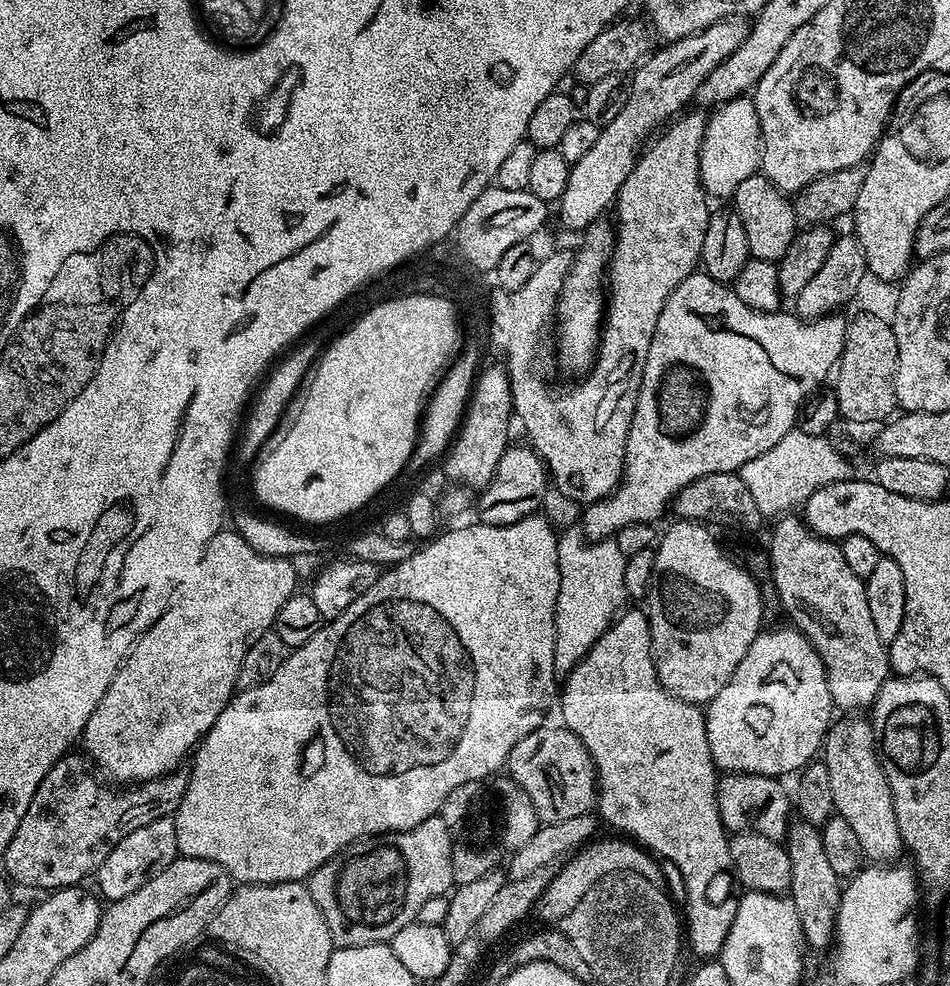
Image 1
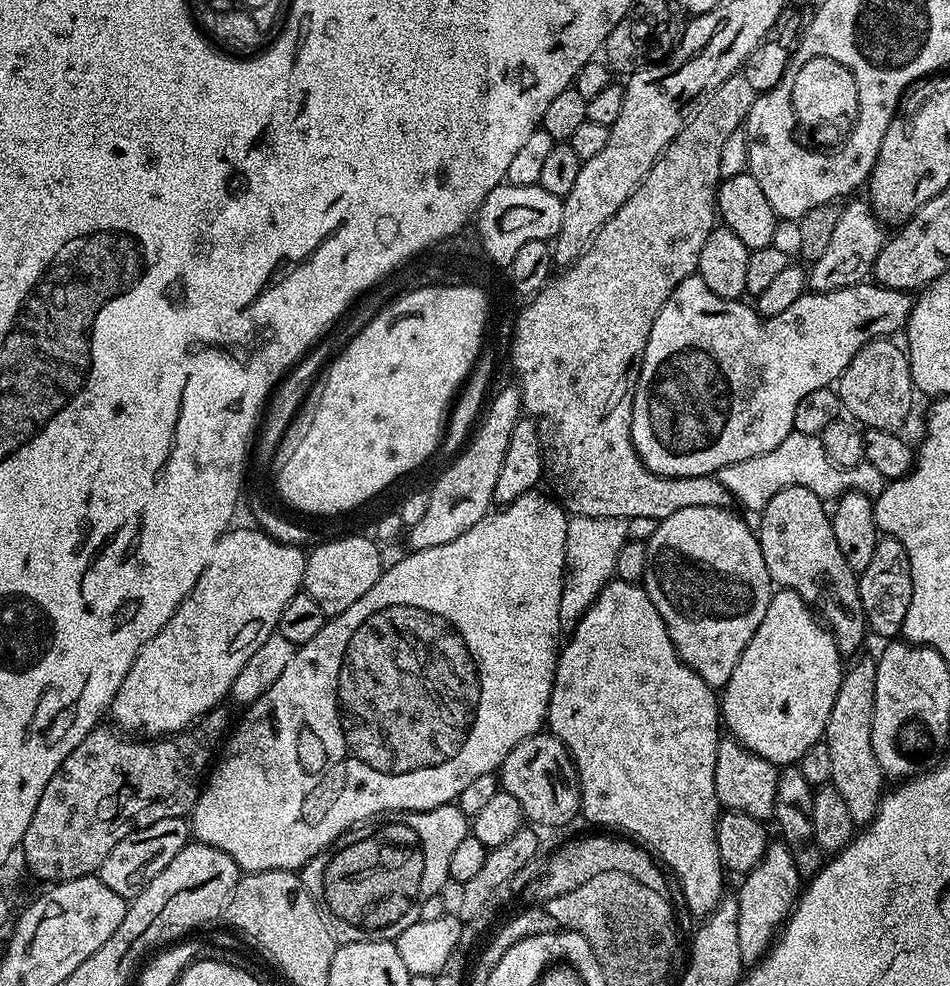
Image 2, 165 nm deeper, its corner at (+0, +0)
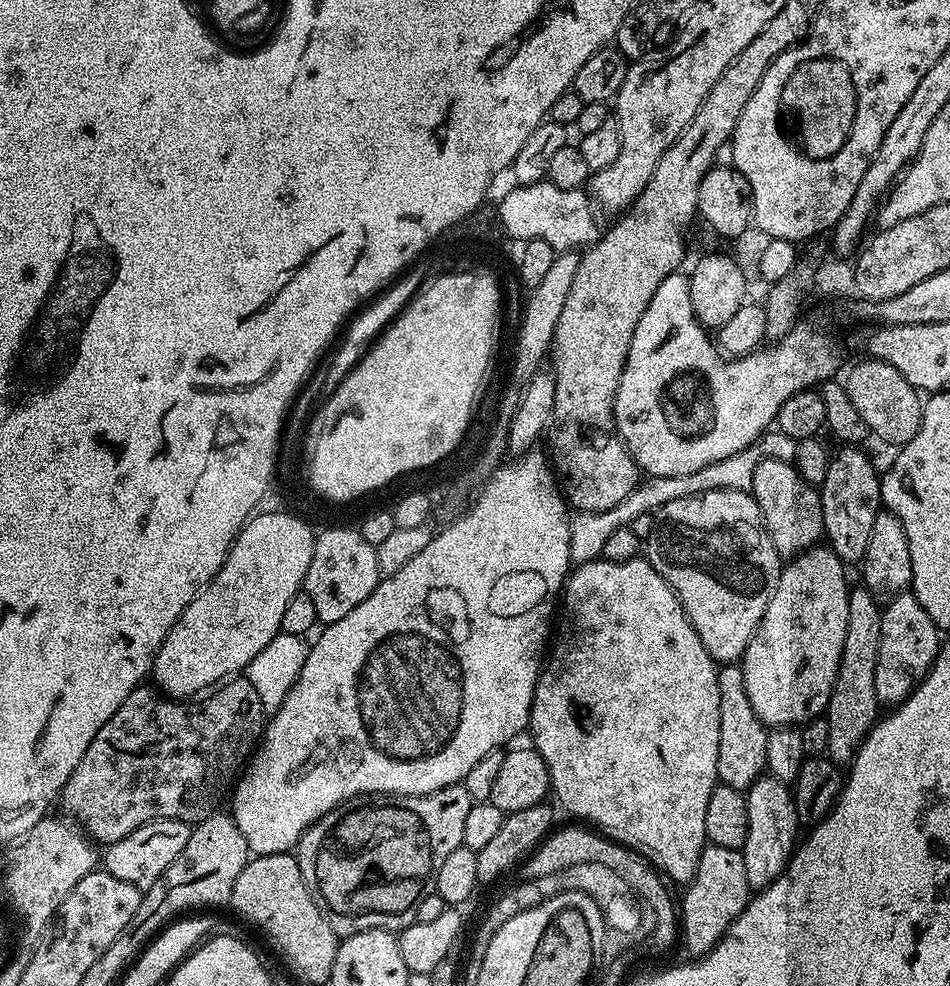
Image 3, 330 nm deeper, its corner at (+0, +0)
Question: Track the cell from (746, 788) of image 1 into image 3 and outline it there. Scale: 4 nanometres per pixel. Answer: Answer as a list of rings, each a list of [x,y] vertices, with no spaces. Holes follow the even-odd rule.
[[[733,662],[725,664],[717,671],[718,694],[718,722],[720,733],[718,734],[718,766],[716,767],[716,779],[719,783],[730,786],[734,790],[744,792],[765,771],[766,762],[766,738],[769,729],[754,714],[750,706],[750,698],[746,698],[744,679],[740,664]]]

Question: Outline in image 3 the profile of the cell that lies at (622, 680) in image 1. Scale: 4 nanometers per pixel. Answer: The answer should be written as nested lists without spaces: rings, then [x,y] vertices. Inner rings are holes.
[[[637,558],[626,562],[610,562],[606,559],[591,560],[571,569],[570,575],[562,589],[562,611],[558,616],[560,629],[555,629],[554,643],[546,660],[546,667],[541,671],[534,698],[532,699],[532,718],[530,721],[531,743],[536,753],[546,762],[551,791],[555,803],[565,808],[572,816],[581,816],[589,825],[603,830],[613,841],[623,842],[635,850],[645,860],[651,862],[669,881],[687,886],[692,883],[698,870],[698,858],[706,846],[706,802],[710,802],[710,794],[718,783],[716,767],[718,766],[718,665],[710,658],[710,654],[702,646],[702,638],[690,626],[674,590],[648,564],[647,559]]]

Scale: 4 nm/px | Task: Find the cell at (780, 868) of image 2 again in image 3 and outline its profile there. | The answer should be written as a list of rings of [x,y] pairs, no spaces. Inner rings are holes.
[[[761,774],[746,790],[744,801],[748,815],[746,842],[742,849],[746,862],[746,882],[749,889],[759,890],[771,886],[784,873],[798,844],[796,831],[801,831],[802,825],[796,813],[793,789],[778,778]]]

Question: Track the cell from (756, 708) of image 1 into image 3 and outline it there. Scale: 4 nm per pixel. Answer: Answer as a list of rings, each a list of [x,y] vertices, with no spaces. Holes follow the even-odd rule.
[[[827,546],[809,548],[789,559],[780,569],[778,586],[766,606],[766,614],[762,614],[758,630],[746,646],[740,664],[746,698],[750,698],[754,714],[758,714],[769,729],[803,726],[809,720],[817,719],[828,707],[842,658],[842,646],[846,642],[850,583],[844,577],[844,571],[844,561],[839,560]]]

